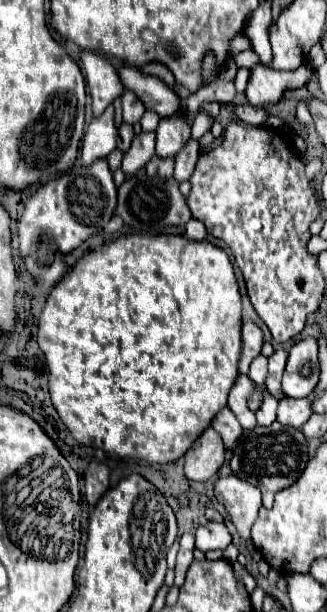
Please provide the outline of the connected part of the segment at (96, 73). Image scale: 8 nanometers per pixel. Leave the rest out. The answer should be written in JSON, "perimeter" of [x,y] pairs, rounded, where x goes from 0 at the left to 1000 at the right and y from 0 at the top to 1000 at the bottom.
{"perimeter":[[[254,82],[248,101],[260,111],[266,144],[272,144],[278,160],[284,160],[284,186],[303,190],[358,157],[370,157],[376,137],[358,124],[352,108],[315,88]]]}

